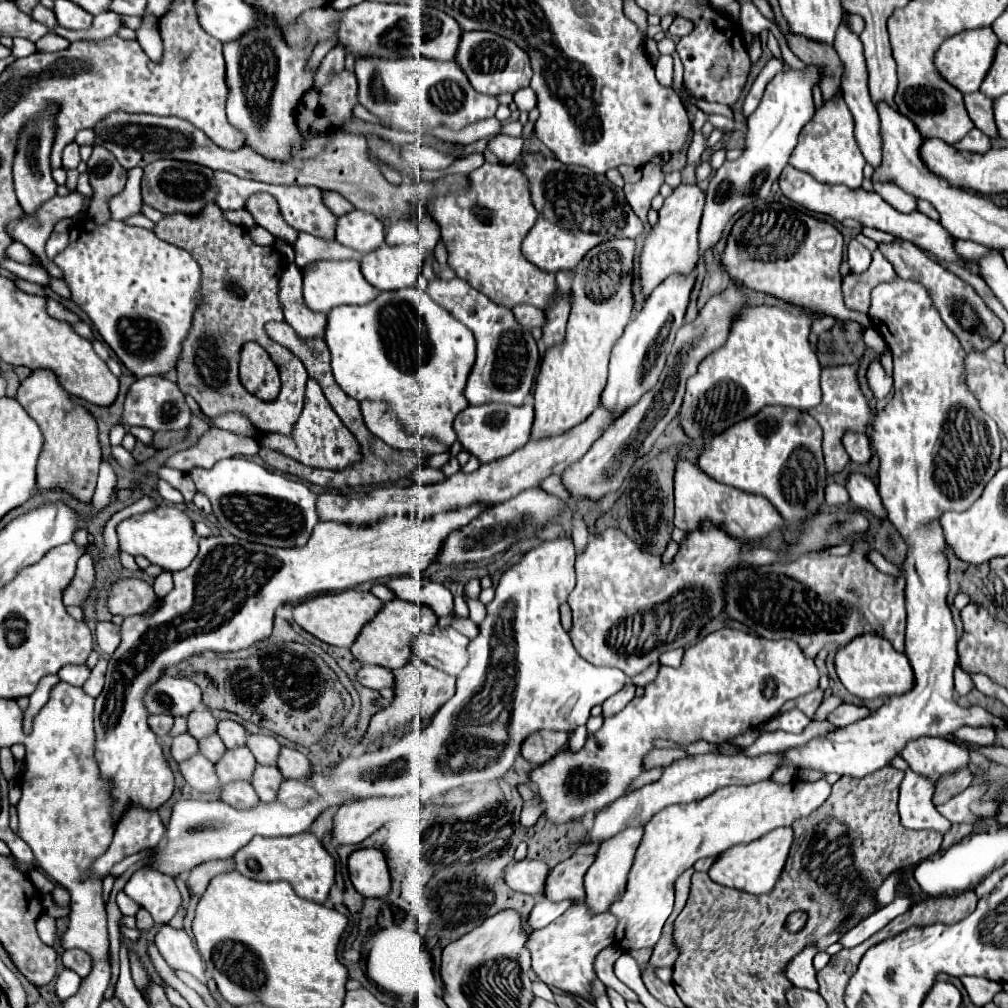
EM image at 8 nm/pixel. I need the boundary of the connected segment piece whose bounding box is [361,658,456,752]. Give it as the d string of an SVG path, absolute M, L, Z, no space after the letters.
M413 658L411 662L407 662L407 666L399 668L399 672L395 672L395 680L397 680L397 684L395 684L395 700L385 710L377 712L371 718L369 730L361 740L363 752L389 746L389 742L393 738L401 736L401 728L415 722L417 718L431 718L456 691L456 679L453 676L449 676L449 674L421 662L419 658Z

